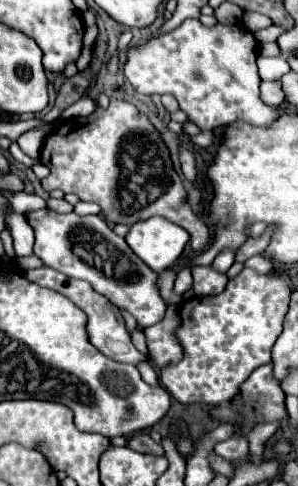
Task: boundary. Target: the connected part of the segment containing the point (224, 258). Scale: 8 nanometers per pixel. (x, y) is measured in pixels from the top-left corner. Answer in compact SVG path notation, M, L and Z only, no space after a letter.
M223 249L223 251L215 257L213 267L215 267L217 271L221 271L221 273L227 273L227 269L233 265L233 261L235 261L235 249Z

